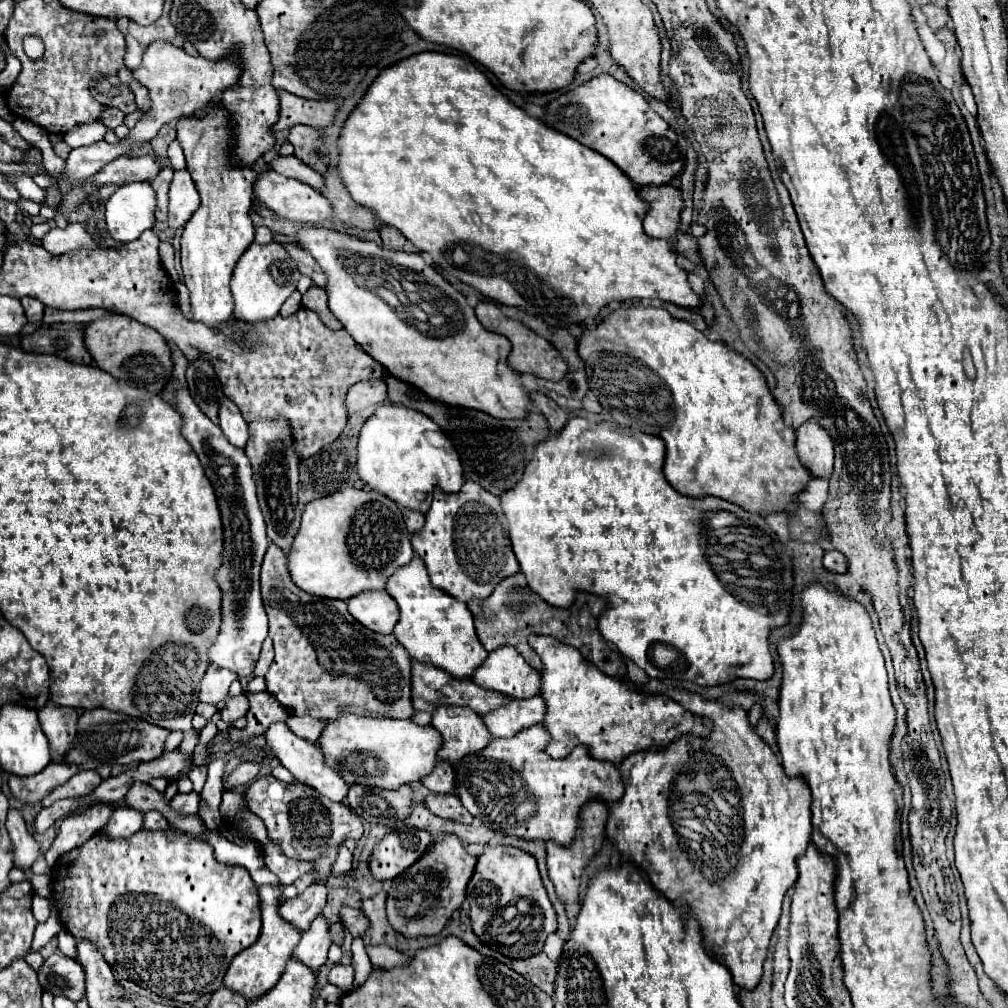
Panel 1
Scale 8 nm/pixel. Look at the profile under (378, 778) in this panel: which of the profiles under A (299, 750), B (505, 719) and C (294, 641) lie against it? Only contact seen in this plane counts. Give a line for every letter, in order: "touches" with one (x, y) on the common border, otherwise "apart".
A: touches (330, 767)
B: apart
C: touches (384, 717)

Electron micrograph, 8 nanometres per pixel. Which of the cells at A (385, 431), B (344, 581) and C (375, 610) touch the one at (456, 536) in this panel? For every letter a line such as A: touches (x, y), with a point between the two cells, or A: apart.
A: touches (444, 491)
B: touches (411, 544)
C: apart

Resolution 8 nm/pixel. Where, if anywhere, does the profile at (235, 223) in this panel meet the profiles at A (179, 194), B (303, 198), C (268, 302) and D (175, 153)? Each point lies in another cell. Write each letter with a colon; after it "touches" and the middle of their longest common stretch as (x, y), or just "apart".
A: touches (198, 195)
B: touches (253, 186)
C: touches (233, 275)
D: touches (182, 151)

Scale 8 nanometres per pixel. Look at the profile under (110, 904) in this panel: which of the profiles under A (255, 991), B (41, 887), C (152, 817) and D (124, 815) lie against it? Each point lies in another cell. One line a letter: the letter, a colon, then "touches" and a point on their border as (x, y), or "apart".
A: touches (256, 938)
B: touches (50, 885)
C: touches (151, 830)
D: touches (118, 839)

